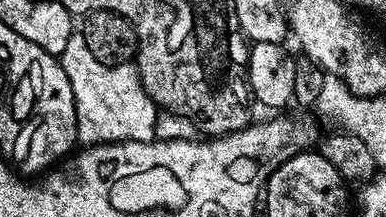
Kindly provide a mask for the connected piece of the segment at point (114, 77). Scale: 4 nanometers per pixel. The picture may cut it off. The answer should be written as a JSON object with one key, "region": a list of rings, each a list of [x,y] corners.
{"region":[[[72,32],[61,58],[65,75],[73,87],[77,137],[87,145],[121,141],[153,141],[157,106],[145,91],[143,77],[134,64],[106,65],[89,51],[82,32]]]}

